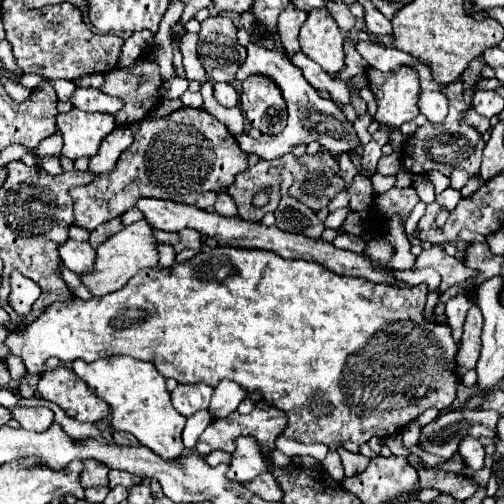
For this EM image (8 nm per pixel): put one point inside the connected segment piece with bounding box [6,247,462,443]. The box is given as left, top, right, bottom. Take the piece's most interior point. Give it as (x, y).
(285, 328)

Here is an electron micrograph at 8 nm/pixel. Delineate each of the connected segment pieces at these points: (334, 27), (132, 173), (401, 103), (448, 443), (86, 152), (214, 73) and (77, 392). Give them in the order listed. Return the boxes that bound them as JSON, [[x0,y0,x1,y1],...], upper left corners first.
[[300,9,344,75],[72,107,258,231],[366,67,420,127],[418,411,496,459],[56,109,114,159],[198,17,246,83],[36,365,110,423]]

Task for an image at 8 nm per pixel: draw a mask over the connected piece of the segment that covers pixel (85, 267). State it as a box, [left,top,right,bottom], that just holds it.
[60,239,96,275]

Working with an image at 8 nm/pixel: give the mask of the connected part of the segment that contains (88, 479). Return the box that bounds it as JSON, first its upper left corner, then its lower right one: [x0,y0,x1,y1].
[80,459,110,487]

